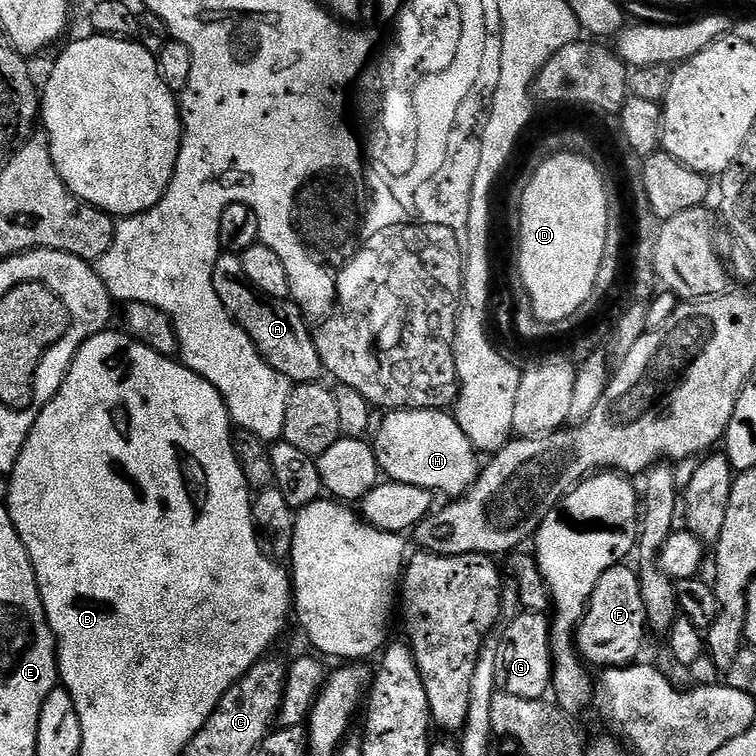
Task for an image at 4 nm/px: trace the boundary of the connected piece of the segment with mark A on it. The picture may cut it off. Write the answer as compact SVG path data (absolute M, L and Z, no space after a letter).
M221 251L214 262L212 290L215 299L231 316L232 323L252 339L256 352L280 376L292 380L293 385L315 384L325 375L322 358L318 358L318 346L313 329L300 307L291 299L279 300L262 294L254 282L250 282L239 255Z

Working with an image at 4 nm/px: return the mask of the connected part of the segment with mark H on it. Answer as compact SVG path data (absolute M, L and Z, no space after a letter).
M393 409L383 415L379 430L373 435L372 445L376 464L379 465L381 473L393 483L418 486L436 494L446 494L448 498L459 498L467 495L479 476L478 454L469 438L463 434L462 428L458 426L455 415L446 410Z

